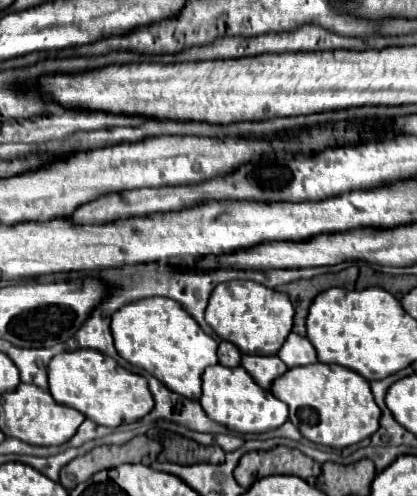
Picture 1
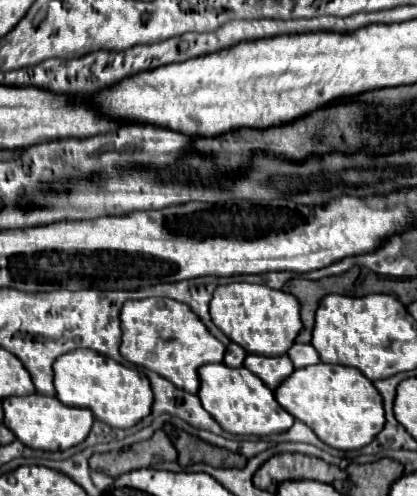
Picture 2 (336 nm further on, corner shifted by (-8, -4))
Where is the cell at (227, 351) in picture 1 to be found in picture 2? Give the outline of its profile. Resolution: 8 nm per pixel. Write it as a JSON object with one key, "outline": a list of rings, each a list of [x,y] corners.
{"outline":[[[230,344],[226,348],[226,356],[224,356],[224,364],[230,366],[230,368],[240,368],[244,364],[244,358],[246,358],[246,352],[244,348],[240,348],[238,344]]]}

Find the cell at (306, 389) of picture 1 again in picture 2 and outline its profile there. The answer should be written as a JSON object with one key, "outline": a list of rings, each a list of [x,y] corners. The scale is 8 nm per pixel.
{"outline":[[[314,364],[294,370],[276,390],[278,404],[296,420],[312,426],[314,434],[338,450],[358,450],[368,446],[384,428],[382,396],[374,384],[356,368],[338,364]]]}

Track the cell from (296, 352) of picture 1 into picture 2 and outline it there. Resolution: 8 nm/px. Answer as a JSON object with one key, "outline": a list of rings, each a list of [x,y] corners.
{"outline":[[[292,344],[292,348],[288,350],[288,358],[294,362],[294,368],[306,368],[312,364],[318,364],[318,352],[312,344]]]}

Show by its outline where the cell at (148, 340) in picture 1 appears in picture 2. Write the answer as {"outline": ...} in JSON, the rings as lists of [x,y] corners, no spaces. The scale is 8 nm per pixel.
{"outline":[[[172,298],[128,300],[120,312],[120,320],[120,354],[130,364],[148,368],[170,382],[174,382],[178,376],[182,380],[182,386],[198,386],[198,368],[208,362],[222,362],[224,358],[224,344],[208,332],[208,328],[190,310],[190,306]]]}

